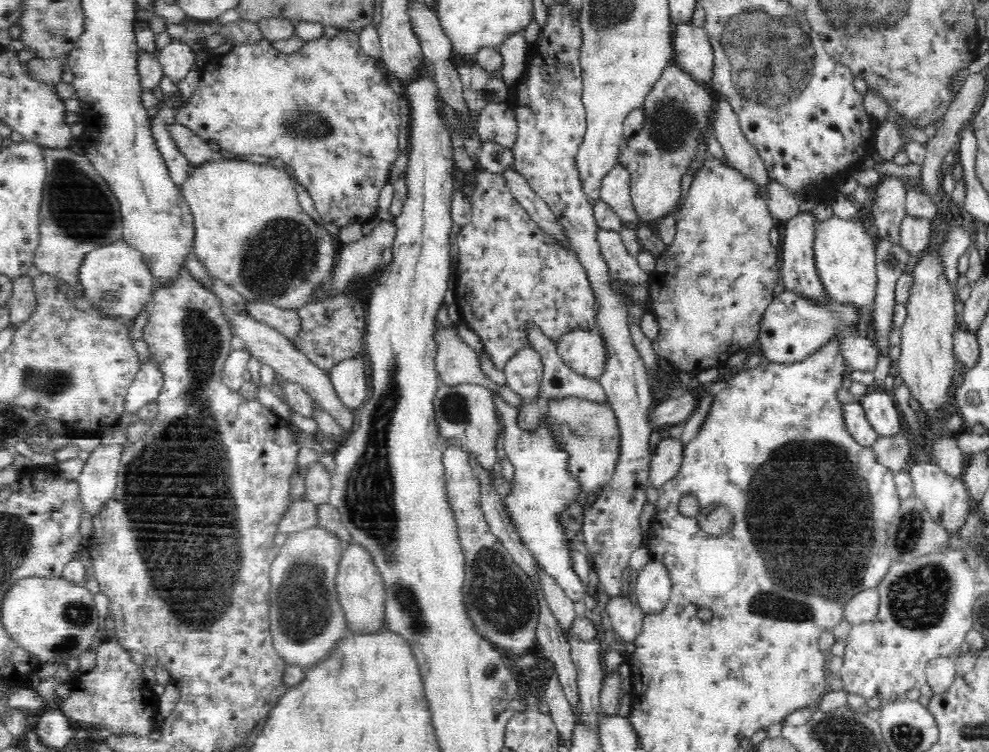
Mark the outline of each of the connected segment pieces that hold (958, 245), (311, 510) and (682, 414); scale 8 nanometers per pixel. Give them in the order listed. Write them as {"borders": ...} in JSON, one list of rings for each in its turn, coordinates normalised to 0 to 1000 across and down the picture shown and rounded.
{"borders":[[[[963,306],[957,314],[957,322],[952,322],[952,327],[945,332],[949,351],[953,356],[954,370],[963,380],[968,375],[971,363],[968,358],[969,344],[975,338],[975,332],[981,327],[981,316],[979,309],[975,306]]],[[[297,665],[291,673],[291,681],[287,684],[281,699],[282,707],[289,711],[314,703],[322,694],[321,673],[308,665]]],[[[691,521],[690,527],[675,528],[666,536],[662,536],[657,551],[659,565],[665,568],[676,564],[690,564],[704,543],[704,529],[695,521]]]]}

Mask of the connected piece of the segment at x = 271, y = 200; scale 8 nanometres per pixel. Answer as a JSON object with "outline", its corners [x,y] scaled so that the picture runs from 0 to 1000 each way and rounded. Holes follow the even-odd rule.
{"outline":[[[218,210],[198,222],[182,250],[196,291],[198,343],[208,354],[213,370],[238,386],[250,404],[275,403],[303,414],[315,402],[317,384],[335,374],[340,346],[336,313],[305,279],[293,229],[287,221]],[[279,295],[297,298],[283,298],[279,309]]]}

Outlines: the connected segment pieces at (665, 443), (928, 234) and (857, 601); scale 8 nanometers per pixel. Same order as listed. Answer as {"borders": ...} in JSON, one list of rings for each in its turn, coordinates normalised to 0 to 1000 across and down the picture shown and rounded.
{"borders":[[[[668,582],[660,601],[656,620],[656,644],[665,649],[677,638],[689,621],[691,613],[691,589],[686,582]]],[[[918,285],[914,289],[910,306],[910,327],[920,334],[920,339],[931,339],[940,330],[940,322],[945,315],[940,291],[924,289]]],[[[874,783],[860,793],[853,805],[853,822],[867,831],[886,822],[890,806],[888,783]]]]}

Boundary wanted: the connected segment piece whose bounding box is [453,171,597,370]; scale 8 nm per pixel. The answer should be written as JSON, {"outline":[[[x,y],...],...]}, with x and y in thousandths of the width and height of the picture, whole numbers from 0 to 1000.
{"outline":[[[485,227],[478,230],[476,239],[479,246],[474,262],[477,290],[458,314],[463,327],[463,355],[459,364],[460,404],[464,408],[467,428],[481,439],[497,484],[509,492],[511,481],[522,464],[535,459],[530,439],[532,427],[541,428],[558,453],[582,435],[596,438],[604,434],[604,415],[601,415],[603,392],[582,338],[568,330],[564,320],[546,307],[546,302],[517,258],[510,235]]]}

